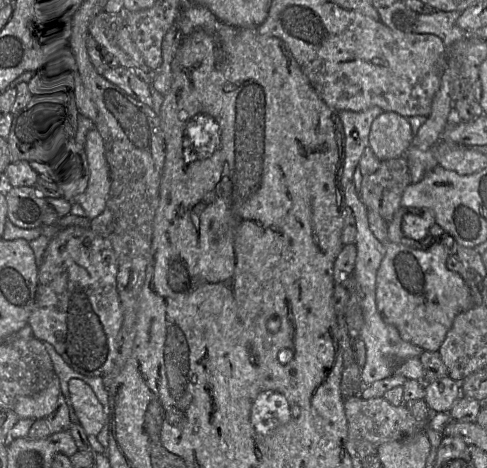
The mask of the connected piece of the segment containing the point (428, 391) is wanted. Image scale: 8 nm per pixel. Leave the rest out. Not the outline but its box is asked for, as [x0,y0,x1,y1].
[424,376,461,413]

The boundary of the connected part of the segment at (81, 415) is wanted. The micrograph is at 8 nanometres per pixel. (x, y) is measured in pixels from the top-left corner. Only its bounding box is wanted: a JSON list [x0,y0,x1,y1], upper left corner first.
[68,379,108,437]

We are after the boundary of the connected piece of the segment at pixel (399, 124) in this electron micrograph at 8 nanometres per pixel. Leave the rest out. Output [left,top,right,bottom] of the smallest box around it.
[369,112,413,161]

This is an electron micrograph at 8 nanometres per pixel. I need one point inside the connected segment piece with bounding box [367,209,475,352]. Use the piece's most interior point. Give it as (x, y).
(415, 291)

